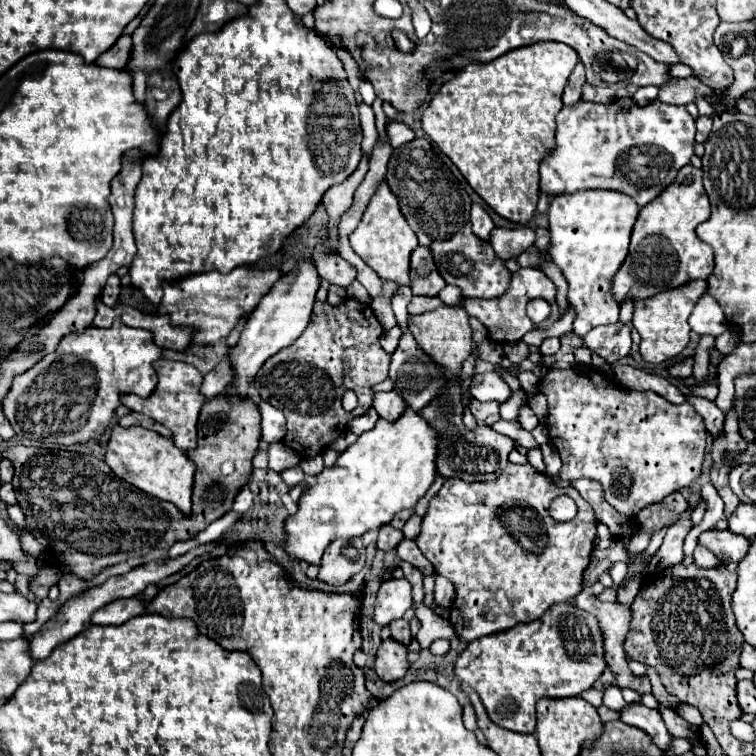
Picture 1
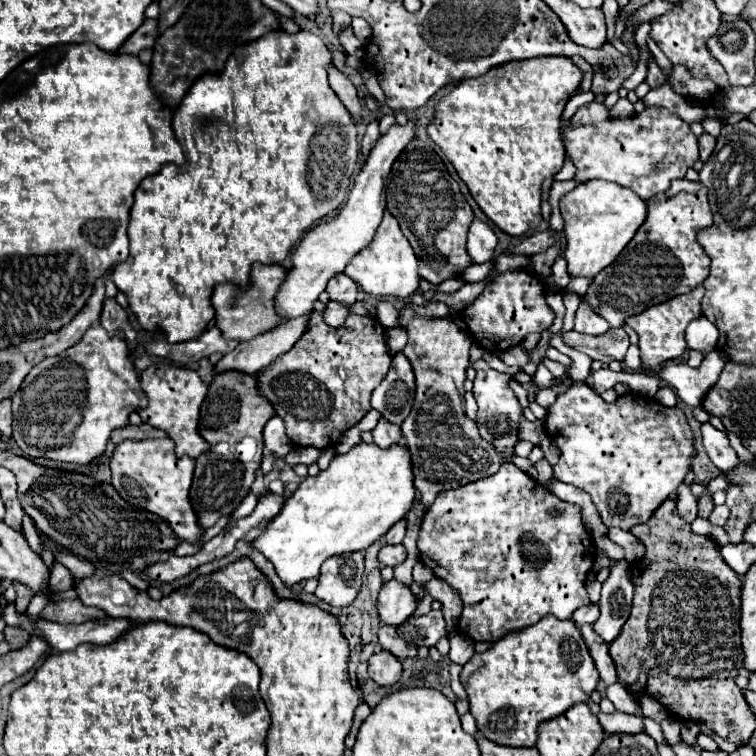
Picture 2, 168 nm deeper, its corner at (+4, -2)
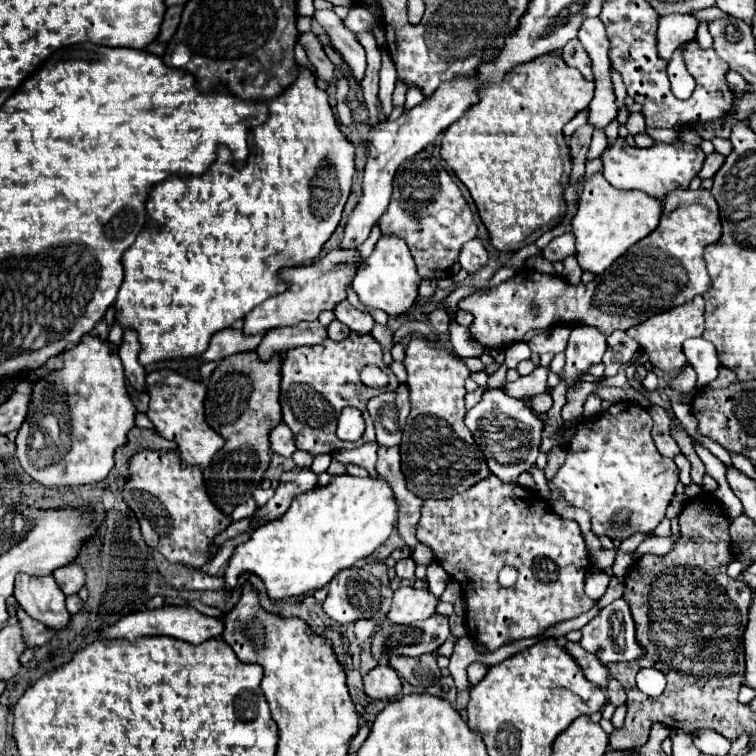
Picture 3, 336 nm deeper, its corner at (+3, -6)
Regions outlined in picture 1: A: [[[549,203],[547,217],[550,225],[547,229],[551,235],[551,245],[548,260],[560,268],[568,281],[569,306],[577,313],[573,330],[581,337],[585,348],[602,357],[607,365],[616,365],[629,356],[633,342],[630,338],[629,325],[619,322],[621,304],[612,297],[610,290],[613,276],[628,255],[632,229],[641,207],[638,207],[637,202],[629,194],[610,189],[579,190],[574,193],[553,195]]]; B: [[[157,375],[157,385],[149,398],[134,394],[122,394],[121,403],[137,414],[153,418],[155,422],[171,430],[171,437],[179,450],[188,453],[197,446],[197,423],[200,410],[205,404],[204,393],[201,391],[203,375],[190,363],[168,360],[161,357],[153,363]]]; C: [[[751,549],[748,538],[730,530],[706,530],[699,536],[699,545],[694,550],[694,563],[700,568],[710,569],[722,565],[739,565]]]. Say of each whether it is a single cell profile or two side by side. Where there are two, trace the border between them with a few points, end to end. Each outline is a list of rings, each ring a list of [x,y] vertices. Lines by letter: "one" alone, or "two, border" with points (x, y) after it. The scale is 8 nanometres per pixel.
A: two, border (618, 321), (596, 325), (581, 337)
B: one
C: two, border (699, 545), (707, 547), (723, 564)

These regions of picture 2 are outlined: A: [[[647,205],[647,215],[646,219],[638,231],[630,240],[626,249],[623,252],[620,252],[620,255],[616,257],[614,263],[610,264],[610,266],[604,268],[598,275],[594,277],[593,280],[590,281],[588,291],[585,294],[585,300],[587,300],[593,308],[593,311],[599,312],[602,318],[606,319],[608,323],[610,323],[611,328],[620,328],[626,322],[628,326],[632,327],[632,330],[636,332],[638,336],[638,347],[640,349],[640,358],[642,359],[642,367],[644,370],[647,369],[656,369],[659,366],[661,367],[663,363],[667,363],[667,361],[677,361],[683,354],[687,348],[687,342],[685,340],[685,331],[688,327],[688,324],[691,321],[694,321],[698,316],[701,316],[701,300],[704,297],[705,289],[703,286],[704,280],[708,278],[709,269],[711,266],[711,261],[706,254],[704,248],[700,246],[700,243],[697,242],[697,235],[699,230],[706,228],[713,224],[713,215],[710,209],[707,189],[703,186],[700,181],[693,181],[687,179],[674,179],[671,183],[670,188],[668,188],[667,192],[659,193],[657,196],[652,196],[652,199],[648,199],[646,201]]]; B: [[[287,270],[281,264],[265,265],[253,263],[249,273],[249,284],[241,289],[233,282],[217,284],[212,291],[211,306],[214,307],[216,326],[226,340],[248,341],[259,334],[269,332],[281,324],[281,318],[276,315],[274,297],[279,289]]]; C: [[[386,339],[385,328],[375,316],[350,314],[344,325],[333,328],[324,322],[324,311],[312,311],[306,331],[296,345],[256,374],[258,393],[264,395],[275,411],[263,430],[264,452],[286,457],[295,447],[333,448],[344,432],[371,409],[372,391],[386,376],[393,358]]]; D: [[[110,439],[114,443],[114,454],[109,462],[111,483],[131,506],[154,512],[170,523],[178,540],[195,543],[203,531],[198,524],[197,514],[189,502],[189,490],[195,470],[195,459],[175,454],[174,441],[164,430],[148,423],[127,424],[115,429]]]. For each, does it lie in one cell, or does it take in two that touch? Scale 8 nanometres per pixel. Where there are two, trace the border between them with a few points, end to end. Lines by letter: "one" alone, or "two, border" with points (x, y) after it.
A: two, border (702, 284), (696, 285), (687, 293), (674, 295), (663, 302), (646, 307), (624, 321)
B: one
C: two, border (275, 415), (284, 422), (284, 433), (295, 446)
D: two, border (166, 437), (128, 438), (116, 445)

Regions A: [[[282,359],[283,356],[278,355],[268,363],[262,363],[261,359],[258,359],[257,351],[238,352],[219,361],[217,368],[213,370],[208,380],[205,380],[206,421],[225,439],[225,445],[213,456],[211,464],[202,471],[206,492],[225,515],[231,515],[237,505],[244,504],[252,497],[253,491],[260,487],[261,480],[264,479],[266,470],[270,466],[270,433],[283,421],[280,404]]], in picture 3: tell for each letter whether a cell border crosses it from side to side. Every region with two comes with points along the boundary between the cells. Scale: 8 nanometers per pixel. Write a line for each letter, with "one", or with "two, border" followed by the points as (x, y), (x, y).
A: one

